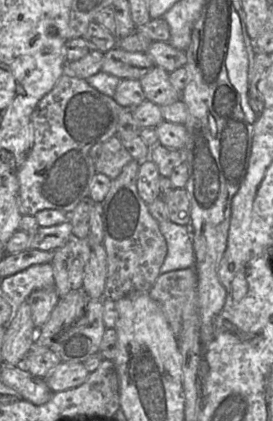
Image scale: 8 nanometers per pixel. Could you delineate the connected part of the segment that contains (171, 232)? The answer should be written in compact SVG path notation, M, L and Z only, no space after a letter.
M168 220L160 222L159 229L167 243L167 254L161 266L161 273L194 268L195 255L189 226Z

